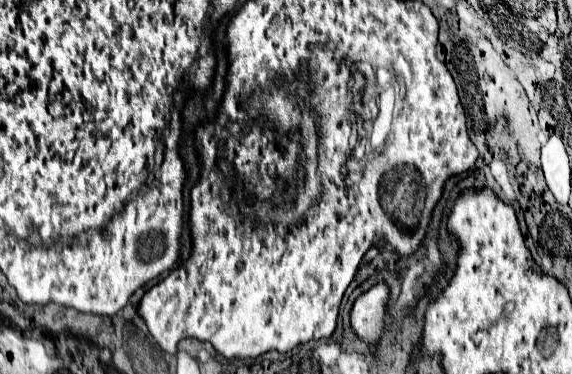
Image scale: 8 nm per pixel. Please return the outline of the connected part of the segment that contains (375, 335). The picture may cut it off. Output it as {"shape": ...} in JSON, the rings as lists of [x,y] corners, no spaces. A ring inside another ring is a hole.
{"shape":[[[378,283],[366,293],[362,293],[352,305],[350,323],[354,331],[368,345],[376,345],[380,341],[380,335],[384,329],[386,303],[388,303],[388,287],[384,283]]]}

